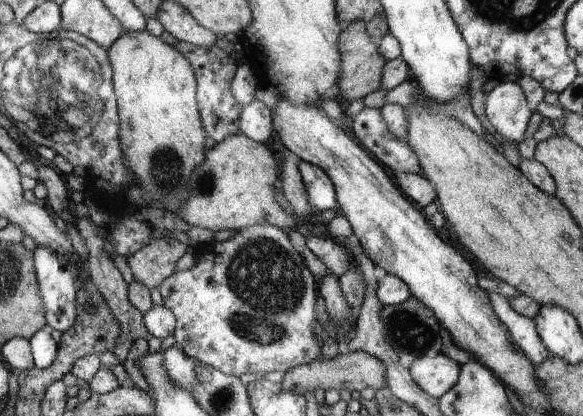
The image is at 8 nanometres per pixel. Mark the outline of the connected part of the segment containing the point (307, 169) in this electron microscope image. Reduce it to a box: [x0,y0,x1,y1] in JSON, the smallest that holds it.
[297,160,339,211]

